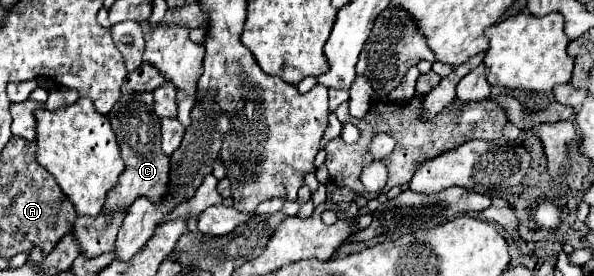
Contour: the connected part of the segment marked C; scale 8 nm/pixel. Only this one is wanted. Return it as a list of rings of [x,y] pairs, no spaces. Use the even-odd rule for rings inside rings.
[[[151,93],[131,95],[131,101],[129,97],[123,97],[119,103],[113,105],[107,117],[111,121],[111,129],[117,135],[121,157],[125,161],[125,171],[121,173],[117,187],[107,193],[107,201],[103,207],[103,213],[107,215],[107,223],[111,223],[111,215],[115,211],[127,211],[133,205],[133,201],[139,197],[147,197],[155,205],[165,201],[169,189],[169,157],[161,151],[159,119],[153,117]]]

